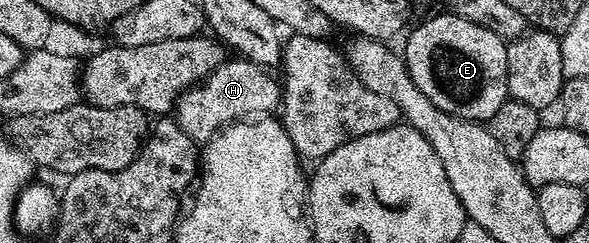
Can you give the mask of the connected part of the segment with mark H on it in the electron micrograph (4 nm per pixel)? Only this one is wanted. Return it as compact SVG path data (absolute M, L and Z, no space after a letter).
M227 58L212 74L208 74L193 88L178 97L176 126L195 142L205 142L229 124L247 118L258 118L279 107L282 103L282 84L274 81L267 69L250 60Z

